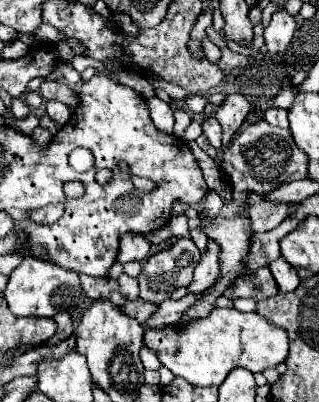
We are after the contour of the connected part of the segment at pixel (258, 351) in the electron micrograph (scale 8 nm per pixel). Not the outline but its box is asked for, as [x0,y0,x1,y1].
[145,308,289,386]

